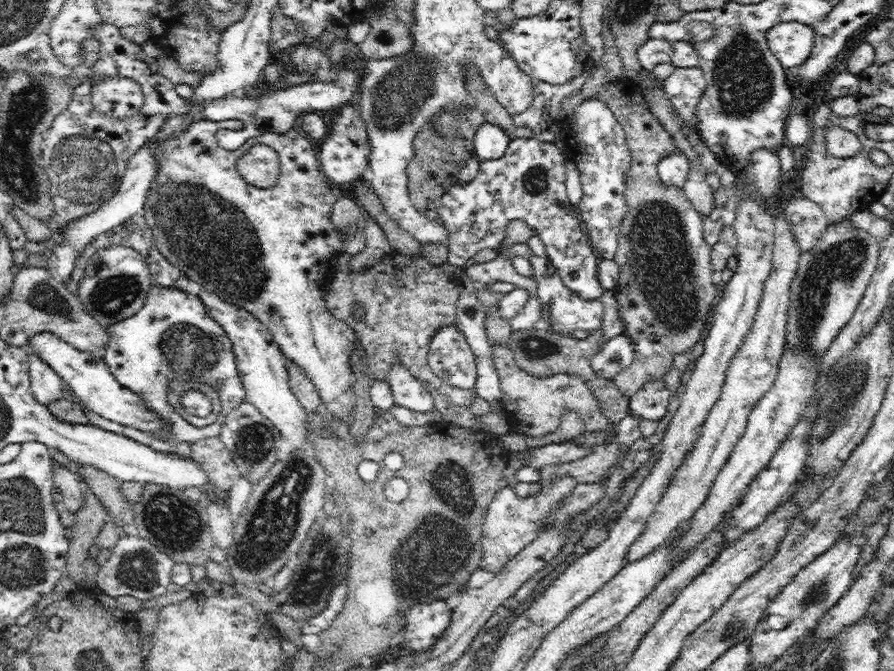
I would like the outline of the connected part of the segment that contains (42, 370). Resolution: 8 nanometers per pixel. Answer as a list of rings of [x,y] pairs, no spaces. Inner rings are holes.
[[[34,353],[29,354],[29,379],[30,393],[40,404],[49,405],[61,399],[64,390],[70,391],[70,387],[60,379],[52,367]]]

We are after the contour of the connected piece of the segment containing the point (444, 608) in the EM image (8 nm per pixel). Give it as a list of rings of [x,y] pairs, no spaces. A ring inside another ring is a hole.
[[[444,599],[419,602],[406,616],[404,646],[410,652],[428,652],[450,625],[453,610]]]

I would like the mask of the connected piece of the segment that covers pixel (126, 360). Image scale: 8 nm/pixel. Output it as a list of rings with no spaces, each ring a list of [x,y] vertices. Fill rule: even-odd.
[[[154,284],[150,288],[150,294],[148,294],[144,306],[136,314],[110,325],[107,327],[107,331],[110,340],[101,354],[106,366],[122,386],[140,395],[144,399],[146,407],[160,417],[160,422],[164,423],[164,434],[160,439],[173,440],[173,442],[190,442],[192,444],[200,439],[218,436],[227,416],[239,404],[245,402],[245,390],[235,365],[236,357],[234,357],[230,337],[226,336],[226,331],[224,331],[222,325],[206,312],[206,307],[199,296],[192,295],[188,291]],[[183,372],[196,373],[195,380],[197,382],[209,384],[218,393],[221,411],[211,425],[203,426],[201,429],[196,428],[168,403],[166,396],[168,394],[168,384],[172,380],[180,378],[180,374]]]

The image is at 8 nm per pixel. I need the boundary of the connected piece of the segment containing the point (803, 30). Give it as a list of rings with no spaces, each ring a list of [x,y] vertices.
[[[780,22],[766,36],[769,50],[784,70],[793,70],[810,59],[815,44],[813,26],[800,22]]]

